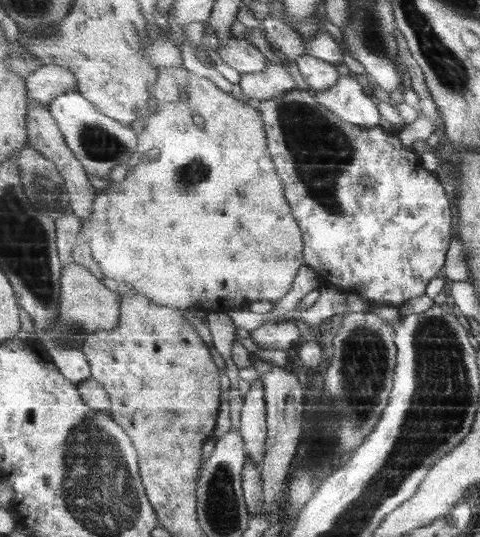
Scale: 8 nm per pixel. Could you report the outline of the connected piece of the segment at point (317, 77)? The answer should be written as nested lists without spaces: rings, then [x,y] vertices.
[[[306,54],[298,56],[294,62],[300,70],[300,74],[304,82],[309,86],[310,90],[326,91],[338,82],[343,69],[334,63],[328,63]]]

